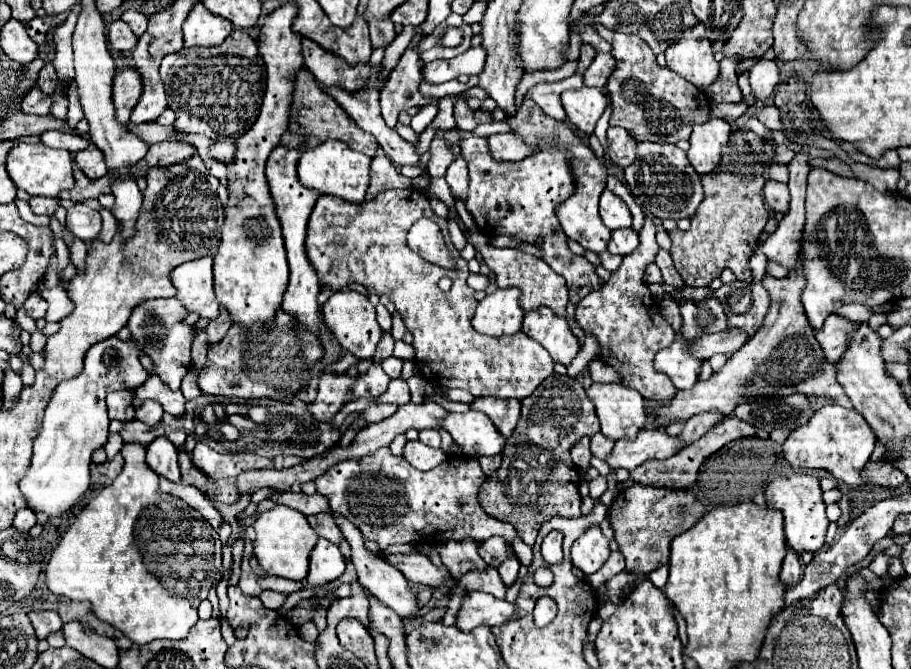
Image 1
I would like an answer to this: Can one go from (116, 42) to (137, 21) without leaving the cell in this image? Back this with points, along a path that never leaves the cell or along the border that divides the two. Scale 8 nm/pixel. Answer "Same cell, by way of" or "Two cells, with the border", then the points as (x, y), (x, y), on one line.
Two cells, with the border (121, 19), (124, 22), (126, 22), (126, 24), (130, 25), (132, 32), (139, 39)

